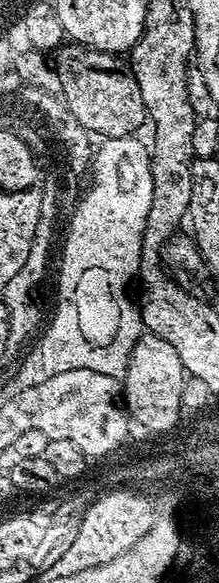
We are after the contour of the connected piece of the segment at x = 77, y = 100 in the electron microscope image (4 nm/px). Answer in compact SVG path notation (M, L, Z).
M66 43L54 53L54 70L63 95L63 106L70 110L80 125L93 136L107 139L129 138L147 122L145 102L131 66L119 56L85 47L84 44Z

